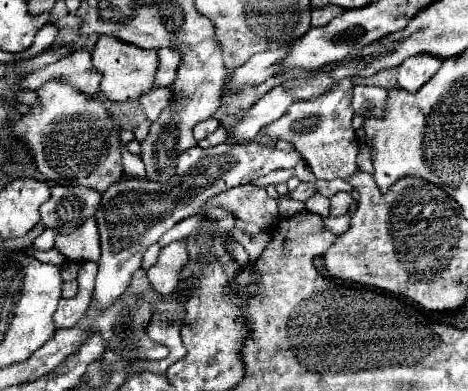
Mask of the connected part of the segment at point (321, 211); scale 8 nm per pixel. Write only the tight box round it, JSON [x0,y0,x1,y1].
[306,193,330,217]

